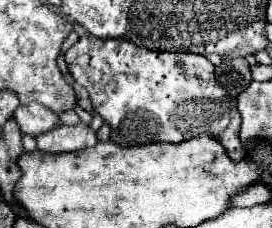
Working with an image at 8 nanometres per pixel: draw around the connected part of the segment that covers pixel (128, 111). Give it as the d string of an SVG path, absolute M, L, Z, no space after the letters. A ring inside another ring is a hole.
M83 34L77 44L73 44L65 52L65 62L75 82L87 88L95 112L99 112L101 118L111 126L111 142L119 146L137 146L151 142L175 144L189 140L191 136L209 134L223 144L231 160L241 160L245 156L243 144L239 140L241 118L237 112L237 102L235 98L227 96L227 92L217 84L215 66L205 56L191 52L155 52L121 38L101 40L91 34Z

